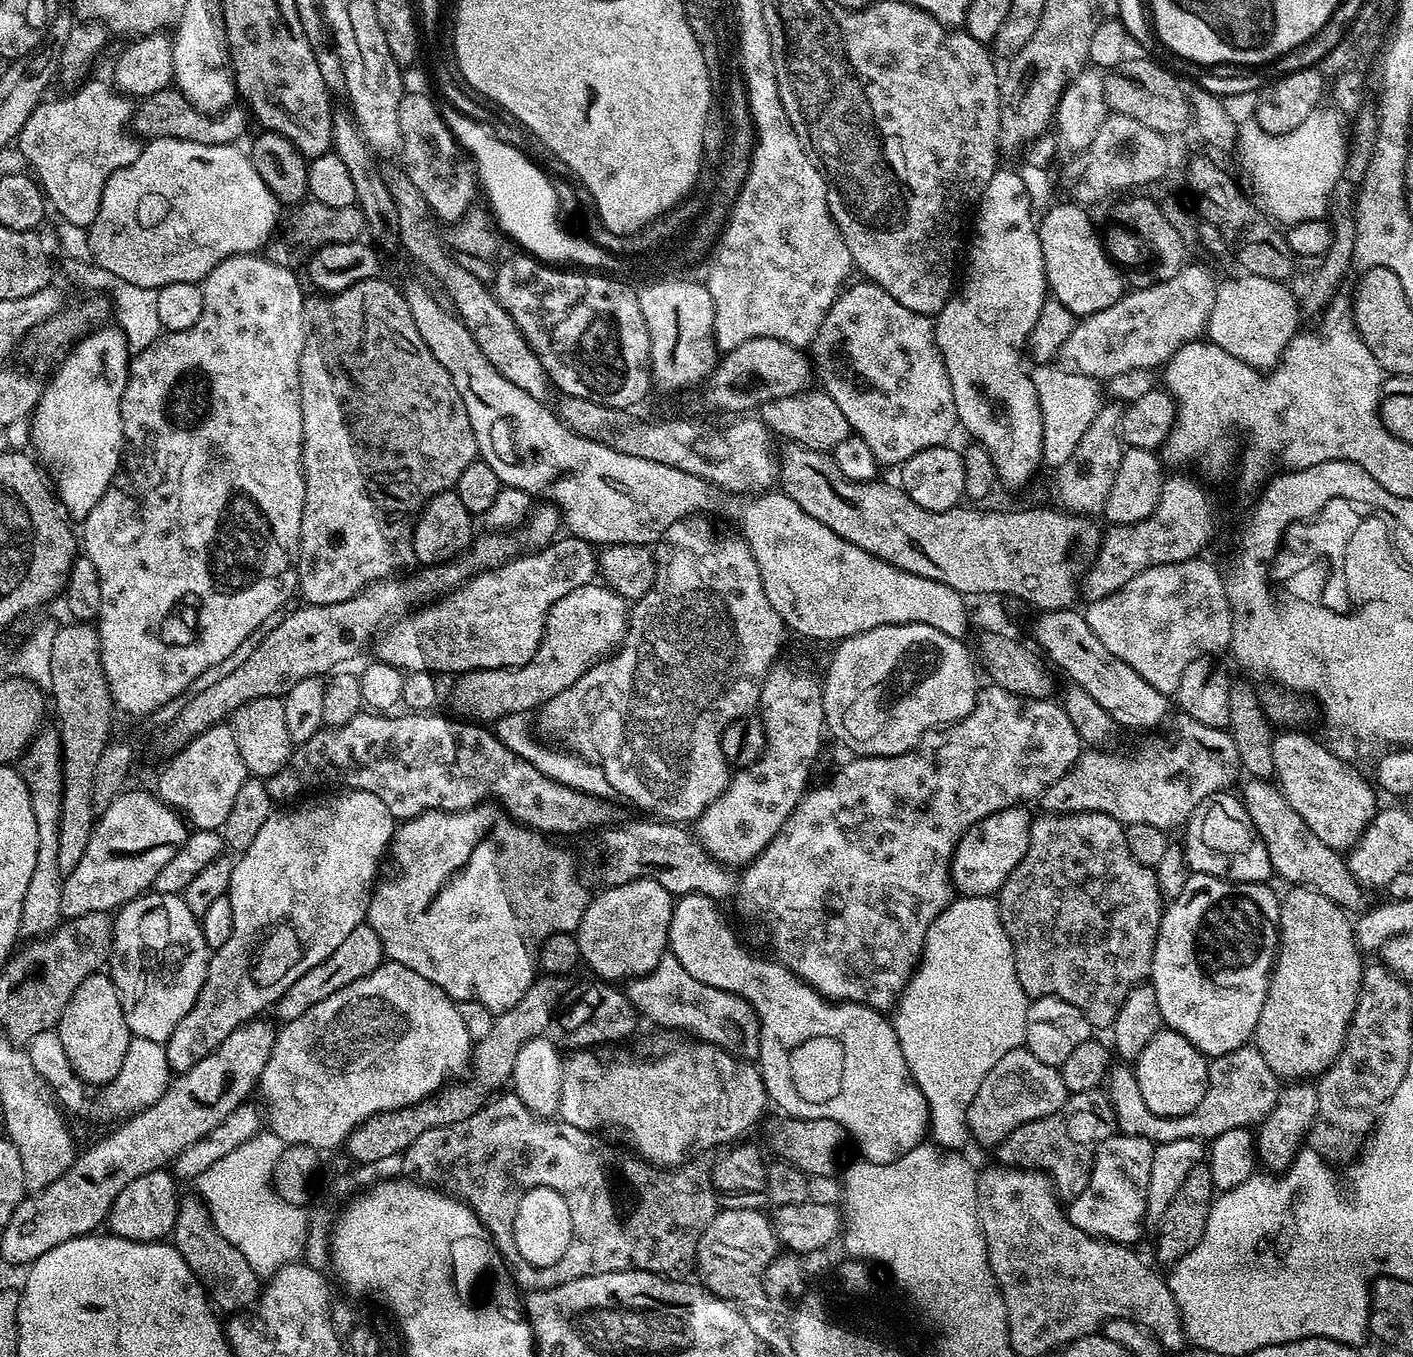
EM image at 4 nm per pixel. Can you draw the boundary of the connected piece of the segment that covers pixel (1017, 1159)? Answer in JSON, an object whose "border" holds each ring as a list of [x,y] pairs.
{"border":[[[1107,1091],[1074,1092],[1054,1114],[1026,1122],[1010,1133],[994,1152],[1006,1168],[1030,1168],[1044,1173],[1052,1181],[1061,1201],[1071,1202],[1086,1190],[1090,1182],[1096,1151],[1117,1131],[1116,1115],[1108,1101]]]}

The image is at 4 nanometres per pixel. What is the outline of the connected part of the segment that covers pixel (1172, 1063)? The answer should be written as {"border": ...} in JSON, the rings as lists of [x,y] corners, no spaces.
{"border":[[[1162,1030],[1154,1034],[1150,1046],[1134,1061],[1138,1090],[1142,1090],[1142,1102],[1150,1106],[1156,1116],[1175,1116],[1191,1112],[1200,1098],[1206,1094],[1210,1083],[1210,1060],[1203,1052],[1192,1047],[1182,1034]]]}

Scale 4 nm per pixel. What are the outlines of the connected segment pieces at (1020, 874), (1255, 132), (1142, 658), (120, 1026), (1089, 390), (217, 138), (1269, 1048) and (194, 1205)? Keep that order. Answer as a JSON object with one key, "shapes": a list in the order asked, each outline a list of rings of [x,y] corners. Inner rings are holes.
{"shapes":[[[[1061,812],[1059,814],[1040,814],[1032,821],[1030,838],[1026,842],[1022,862],[1016,864],[1013,872],[1010,872],[1006,882],[998,889],[998,903],[1000,905],[1000,917],[1002,926],[1012,943],[1014,954],[1014,966],[1018,974],[1018,982],[1022,990],[1029,998],[1038,996],[1057,996],[1070,1006],[1078,1006],[1082,1014],[1092,1023],[1093,1029],[1111,1029],[1118,1010],[1122,1010],[1122,1002],[1139,984],[1149,979],[1154,958],[1154,946],[1160,929],[1160,919],[1164,916],[1166,907],[1165,897],[1160,894],[1160,879],[1155,871],[1144,864],[1139,864],[1130,854],[1130,846],[1126,846],[1125,825],[1119,824],[1114,818],[1110,818],[1104,812]]],[[[1333,107],[1315,108],[1294,130],[1270,135],[1254,118],[1239,125],[1236,151],[1242,172],[1250,181],[1248,192],[1253,204],[1284,226],[1323,219],[1331,211],[1335,184],[1343,176],[1348,149],[1341,113]]],[[[1204,559],[1183,560],[1142,570],[1142,574],[1130,578],[1126,586],[1106,598],[1091,601],[1086,608],[1090,630],[1102,638],[1102,646],[1106,646],[1114,658],[1122,658],[1130,670],[1142,674],[1154,690],[1165,694],[1175,694],[1190,662],[1203,656],[1215,657],[1220,654],[1216,652],[1224,647],[1227,649],[1232,642],[1232,607],[1228,601],[1225,577]]],[[[103,971],[90,974],[74,990],[66,1010],[62,1014],[58,1031],[68,1065],[88,1086],[103,1086],[118,1078],[118,1072],[125,1061],[127,1047],[133,1038],[122,1014],[122,1002],[114,986],[111,975]]],[[[1041,363],[1035,365],[1034,370],[1031,369],[1030,375],[1032,378],[1032,385],[1035,388],[1035,392],[1038,394],[1039,404],[1041,406],[1041,416],[1043,418],[1043,438],[1044,438],[1044,459],[1043,461],[1046,464],[1050,464],[1052,468],[1057,468],[1062,465],[1062,463],[1066,462],[1066,459],[1070,458],[1070,455],[1074,452],[1074,447],[1078,446],[1078,441],[1082,438],[1083,434],[1089,428],[1090,422],[1096,417],[1097,410],[1102,406],[1102,399],[1100,400],[1100,392],[1102,396],[1102,390],[1099,386],[1099,383],[1092,379],[1090,376],[1082,375],[1080,372],[1073,372],[1072,369],[1067,369],[1061,365],[1053,364],[1053,363]]],[[[169,86],[154,94],[143,97],[135,105],[131,127],[137,137],[145,141],[161,140],[162,138],[178,138],[203,144],[236,144],[239,136],[250,124],[250,113],[247,107],[229,106],[219,114],[200,112],[175,87]]],[[[1292,886],[1288,889],[1280,901],[1276,963],[1272,965],[1272,977],[1268,979],[1268,993],[1254,1033],[1254,1046],[1262,1058],[1266,1058],[1266,1066],[1270,1066],[1281,1081],[1304,1082],[1324,1073],[1342,1050],[1358,1002],[1366,960],[1356,942],[1356,930],[1353,921],[1348,921],[1347,911],[1312,887]]],[[[191,1195],[180,1196],[180,1209],[176,1211],[176,1224],[172,1228],[171,1243],[175,1244],[176,1249],[183,1254],[184,1261],[188,1263],[213,1305],[221,1313],[243,1313],[251,1309],[259,1300],[262,1291],[261,1277],[256,1275],[250,1262],[246,1262],[246,1258],[242,1258],[242,1254],[238,1254],[238,1250],[230,1246],[226,1238],[222,1238],[208,1212],[208,1205],[200,1199],[199,1195]]]]}

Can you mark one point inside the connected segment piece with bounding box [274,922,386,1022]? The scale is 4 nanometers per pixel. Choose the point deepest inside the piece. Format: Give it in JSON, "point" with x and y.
{"point":[362,952]}

